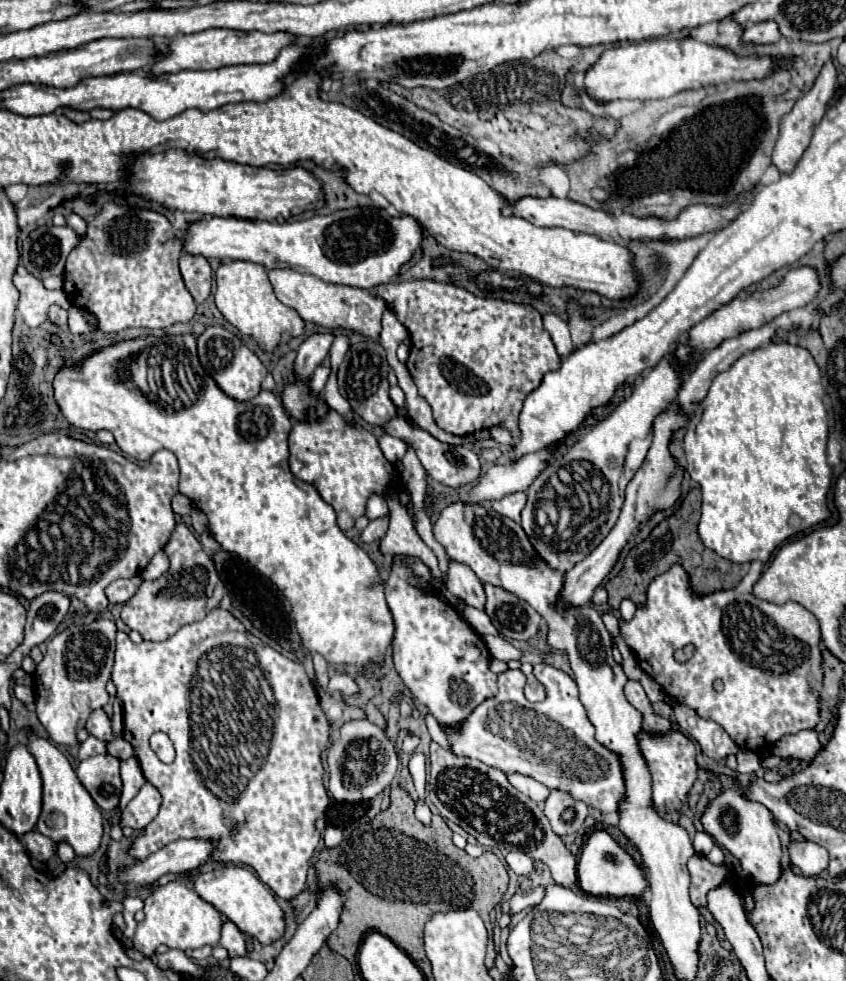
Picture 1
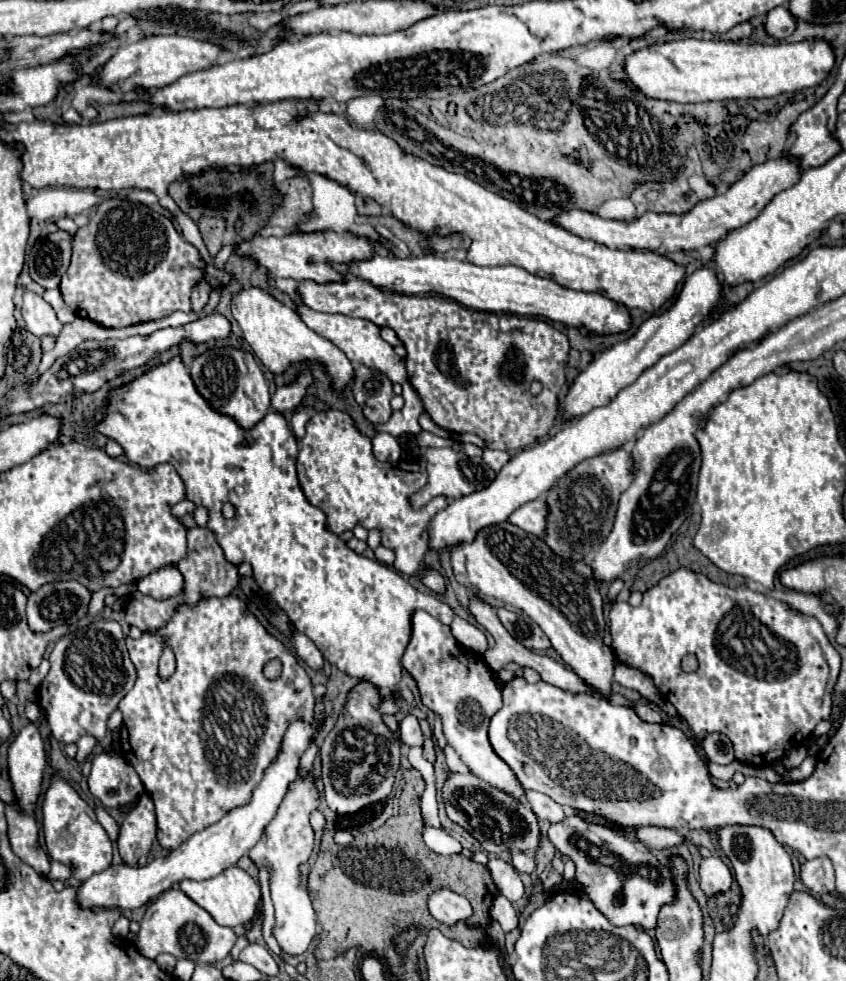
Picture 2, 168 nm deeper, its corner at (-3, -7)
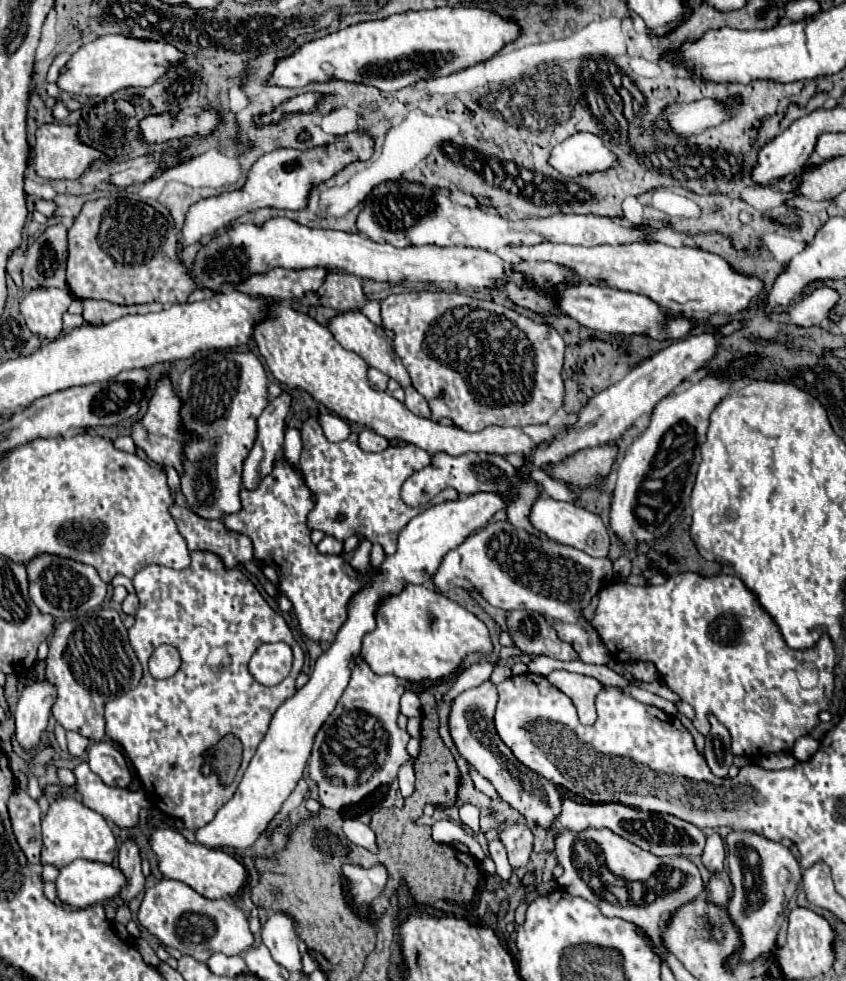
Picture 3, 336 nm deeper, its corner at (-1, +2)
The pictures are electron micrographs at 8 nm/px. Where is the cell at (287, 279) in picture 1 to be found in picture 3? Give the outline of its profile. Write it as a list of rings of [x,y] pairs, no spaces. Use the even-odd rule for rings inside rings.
[[[344,312],[344,314],[338,314],[338,316],[330,318],[326,326],[328,326],[328,330],[332,332],[332,336],[334,336],[346,350],[352,350],[352,352],[356,352],[358,356],[362,356],[368,366],[378,368],[380,372],[388,374],[388,376],[394,378],[402,388],[410,386],[410,376],[408,376],[408,372],[406,372],[402,360],[398,358],[398,354],[396,354],[392,342],[386,338],[382,326],[372,324],[362,312]]]

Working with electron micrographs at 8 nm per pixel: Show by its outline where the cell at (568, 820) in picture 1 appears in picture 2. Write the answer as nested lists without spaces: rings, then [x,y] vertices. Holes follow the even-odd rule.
[[[568,815],[562,823],[550,825],[548,839],[566,859],[574,861],[576,881],[582,885],[584,893],[594,903],[594,907],[612,925],[636,925],[636,927],[650,931],[656,927],[656,917],[658,917],[660,909],[664,905],[672,903],[672,899],[676,899],[676,887],[672,883],[670,869],[666,865],[662,865],[646,847],[642,847],[642,845],[638,847],[636,843],[626,839],[622,831],[614,831],[610,827],[586,823],[578,815]],[[578,839],[586,839],[590,845],[596,845],[596,847],[602,847],[602,849],[608,849],[610,853],[614,853],[628,867],[628,873],[624,873],[622,869],[616,869],[616,867],[606,867],[606,865],[594,863],[584,851],[578,849],[578,845],[576,845]],[[650,867],[658,869],[658,873],[660,873],[658,881],[652,881],[646,877],[646,869],[650,869]]]

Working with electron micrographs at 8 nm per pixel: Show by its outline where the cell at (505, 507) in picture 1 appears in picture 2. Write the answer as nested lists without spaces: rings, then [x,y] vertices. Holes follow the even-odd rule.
[[[542,499],[530,501],[526,505],[522,505],[520,509],[516,509],[510,515],[510,523],[514,523],[516,527],[520,527],[526,533],[532,533],[536,537],[542,537],[546,531],[546,517],[548,517],[548,505]]]

